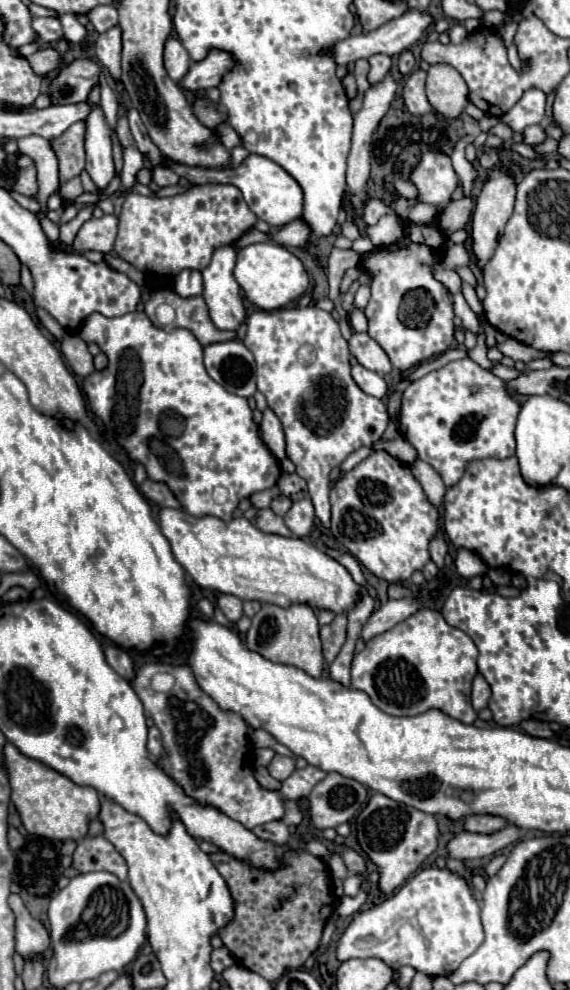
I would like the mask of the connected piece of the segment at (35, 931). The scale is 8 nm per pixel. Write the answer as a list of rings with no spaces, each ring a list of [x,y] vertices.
[[[10,894],[8,904],[16,914],[16,952],[22,958],[28,958],[28,954],[40,954],[42,958],[50,946],[48,930],[42,926],[42,922],[30,916],[18,894]]]

